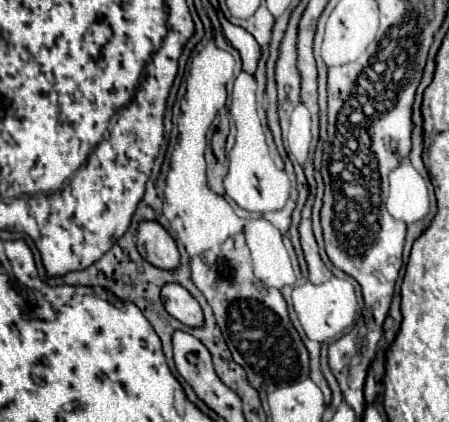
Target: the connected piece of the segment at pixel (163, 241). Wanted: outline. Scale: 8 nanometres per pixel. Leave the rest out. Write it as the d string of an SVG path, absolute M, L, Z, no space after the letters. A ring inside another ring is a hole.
M157 221L139 223L137 249L151 265L161 269L175 269L179 265L179 251L173 237Z

